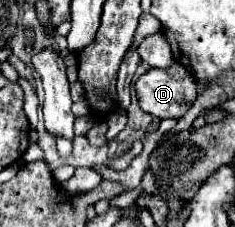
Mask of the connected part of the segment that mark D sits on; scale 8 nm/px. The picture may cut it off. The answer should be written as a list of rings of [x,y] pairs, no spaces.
[[[173,63],[167,69],[149,69],[147,73],[143,73],[135,83],[135,91],[143,111],[161,119],[181,119],[195,103],[199,95],[199,85],[183,65]]]

